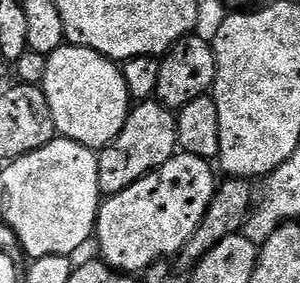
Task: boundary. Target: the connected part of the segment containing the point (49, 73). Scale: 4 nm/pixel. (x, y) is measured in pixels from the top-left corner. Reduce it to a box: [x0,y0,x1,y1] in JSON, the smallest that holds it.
[40,43,132,150]

